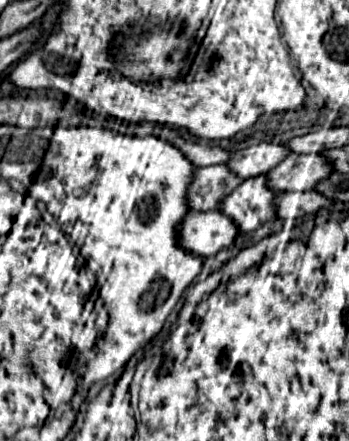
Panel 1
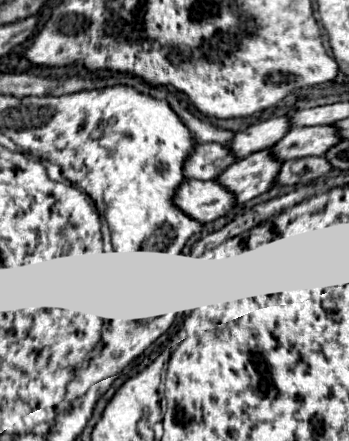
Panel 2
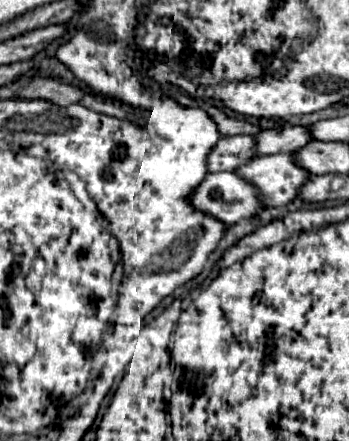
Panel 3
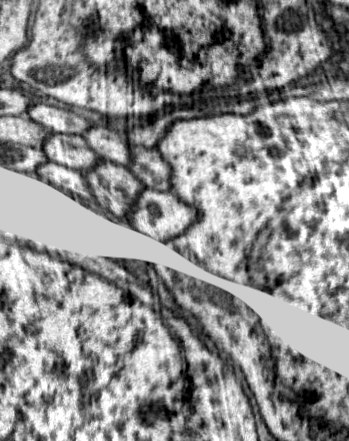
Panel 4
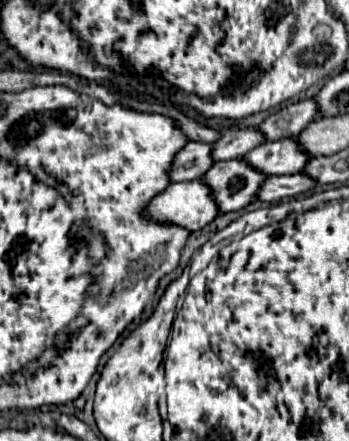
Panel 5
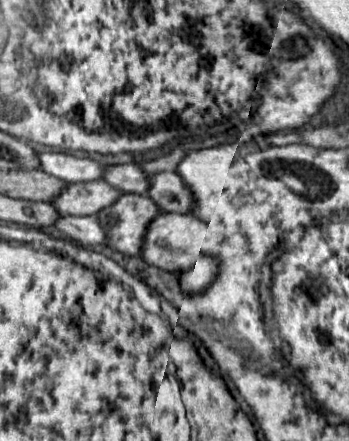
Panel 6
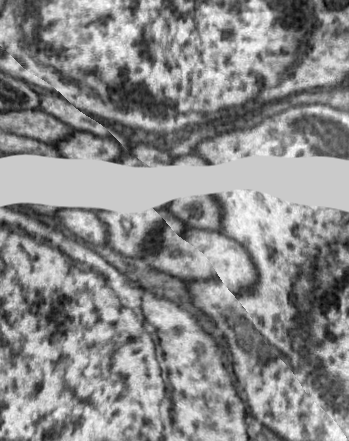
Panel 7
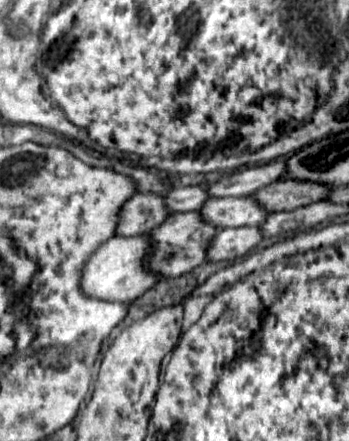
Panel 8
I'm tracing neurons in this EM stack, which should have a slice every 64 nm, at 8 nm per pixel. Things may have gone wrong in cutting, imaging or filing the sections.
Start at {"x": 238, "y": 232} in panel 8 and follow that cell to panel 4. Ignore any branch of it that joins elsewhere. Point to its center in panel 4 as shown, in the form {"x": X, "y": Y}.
{"x": 72, "y": 182}

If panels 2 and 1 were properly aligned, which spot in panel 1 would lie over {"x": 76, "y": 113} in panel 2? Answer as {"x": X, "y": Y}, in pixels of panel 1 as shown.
{"x": 56, "y": 154}

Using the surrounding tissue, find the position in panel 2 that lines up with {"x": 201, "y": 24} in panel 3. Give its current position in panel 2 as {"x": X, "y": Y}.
{"x": 149, "y": 12}

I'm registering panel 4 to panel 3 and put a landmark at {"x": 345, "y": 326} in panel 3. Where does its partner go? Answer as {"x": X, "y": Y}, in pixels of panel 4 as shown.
{"x": 18, "y": 356}

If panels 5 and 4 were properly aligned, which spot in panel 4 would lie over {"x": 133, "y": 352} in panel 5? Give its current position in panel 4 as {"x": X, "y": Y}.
{"x": 225, "y": 385}

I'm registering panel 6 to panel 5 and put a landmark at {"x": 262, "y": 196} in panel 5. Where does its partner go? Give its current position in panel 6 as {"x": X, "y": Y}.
{"x": 88, "y": 233}

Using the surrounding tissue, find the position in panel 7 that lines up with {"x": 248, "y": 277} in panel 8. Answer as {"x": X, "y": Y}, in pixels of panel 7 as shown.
{"x": 77, "y": 263}

